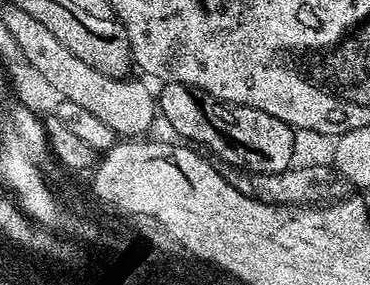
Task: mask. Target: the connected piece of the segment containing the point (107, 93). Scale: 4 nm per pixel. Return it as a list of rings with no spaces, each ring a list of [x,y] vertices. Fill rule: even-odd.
[[[60,41],[46,47],[46,64],[37,67],[33,74],[38,79],[43,79],[55,91],[55,96],[74,101],[88,109],[93,116],[100,117],[114,131],[115,136],[142,137],[154,123],[156,95],[141,83],[141,78],[138,80],[100,73],[100,69],[92,69],[88,61],[80,61],[80,57],[76,57],[76,53],[68,49],[68,45],[60,45]]]

